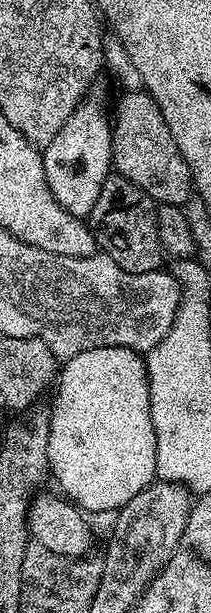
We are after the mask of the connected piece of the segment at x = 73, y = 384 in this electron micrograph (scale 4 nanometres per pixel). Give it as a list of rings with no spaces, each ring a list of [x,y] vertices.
[[[90,348],[90,352],[78,352],[78,356],[67,359],[59,367],[58,381],[54,386],[56,399],[50,405],[50,417],[48,427],[50,428],[50,444],[48,445],[48,464],[51,477],[56,478],[59,493],[69,499],[74,506],[92,514],[104,514],[107,510],[119,512],[138,492],[142,492],[156,478],[156,433],[152,423],[150,412],[150,392],[148,391],[148,367],[145,359],[139,353],[130,348]]]

